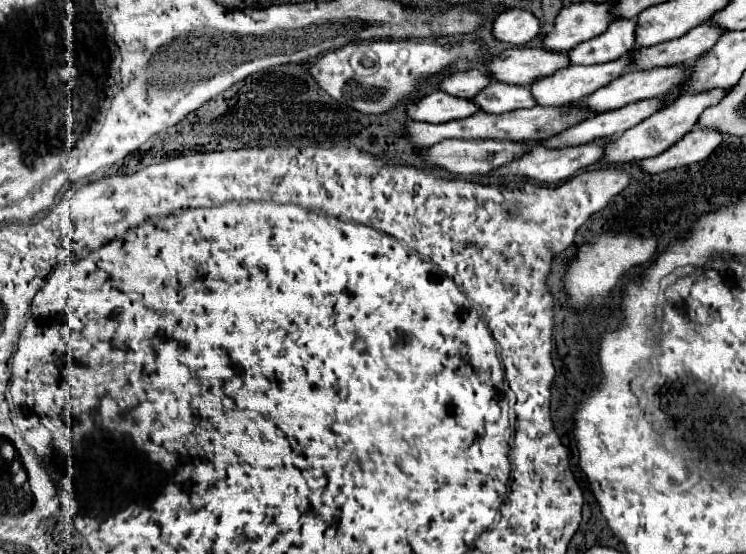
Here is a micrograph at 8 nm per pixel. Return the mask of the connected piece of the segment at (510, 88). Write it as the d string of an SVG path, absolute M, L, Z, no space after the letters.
M492 81L486 85L476 97L472 97L472 103L478 105L486 113L508 113L514 109L526 109L532 107L532 95L528 93L528 87L518 87L518 85L506 85Z

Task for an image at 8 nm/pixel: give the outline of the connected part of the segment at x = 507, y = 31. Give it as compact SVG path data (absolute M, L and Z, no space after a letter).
M508 9L494 21L492 33L498 41L510 45L526 45L540 33L540 23L530 11Z

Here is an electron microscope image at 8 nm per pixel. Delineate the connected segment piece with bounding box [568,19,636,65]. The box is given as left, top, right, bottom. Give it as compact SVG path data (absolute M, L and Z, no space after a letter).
M636 19L612 21L602 35L588 39L568 51L568 61L572 61L572 65L598 65L616 61L628 55L634 47L632 29L636 29Z

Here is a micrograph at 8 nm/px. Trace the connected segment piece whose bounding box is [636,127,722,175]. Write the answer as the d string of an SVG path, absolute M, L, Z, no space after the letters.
M694 127L664 153L660 153L652 159L642 159L636 165L646 175L658 175L658 173L678 169L678 167L706 159L720 145L720 141L722 141L720 133L712 133L712 129L696 129Z

